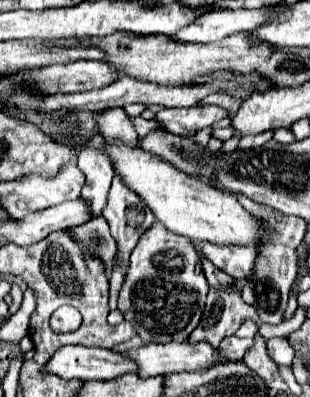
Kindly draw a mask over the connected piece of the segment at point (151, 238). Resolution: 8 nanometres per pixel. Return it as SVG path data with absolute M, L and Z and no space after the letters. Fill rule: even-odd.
M159 221L139 239L131 253L127 279L119 295L119 311L145 343L183 343L197 327L209 285L201 269L201 257L187 237L169 233Z

